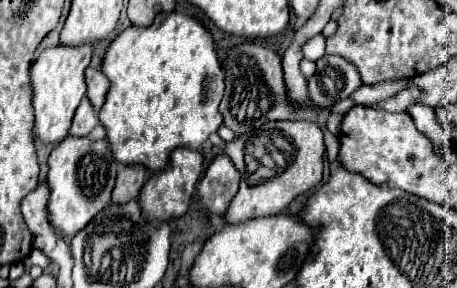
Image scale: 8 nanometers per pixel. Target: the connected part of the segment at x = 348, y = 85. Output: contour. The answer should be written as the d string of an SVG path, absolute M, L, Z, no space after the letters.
M323 55L317 71L309 79L309 97L317 107L333 107L337 101L351 97L361 87L357 69L335 55Z

